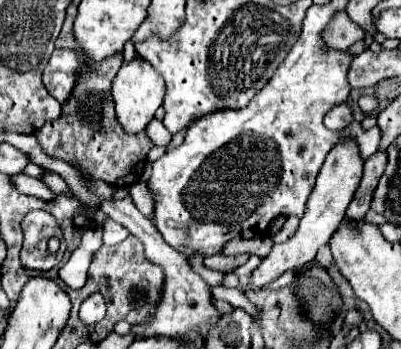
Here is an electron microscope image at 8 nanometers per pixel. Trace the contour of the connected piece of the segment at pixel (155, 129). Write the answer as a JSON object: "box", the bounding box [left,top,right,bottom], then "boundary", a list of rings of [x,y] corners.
{"box":[146,120,170,146],"boundary":[[[152,120],[148,126],[146,126],[146,132],[150,136],[150,140],[154,142],[154,146],[168,146],[170,144],[170,136],[162,136],[162,122],[160,120]]]}

